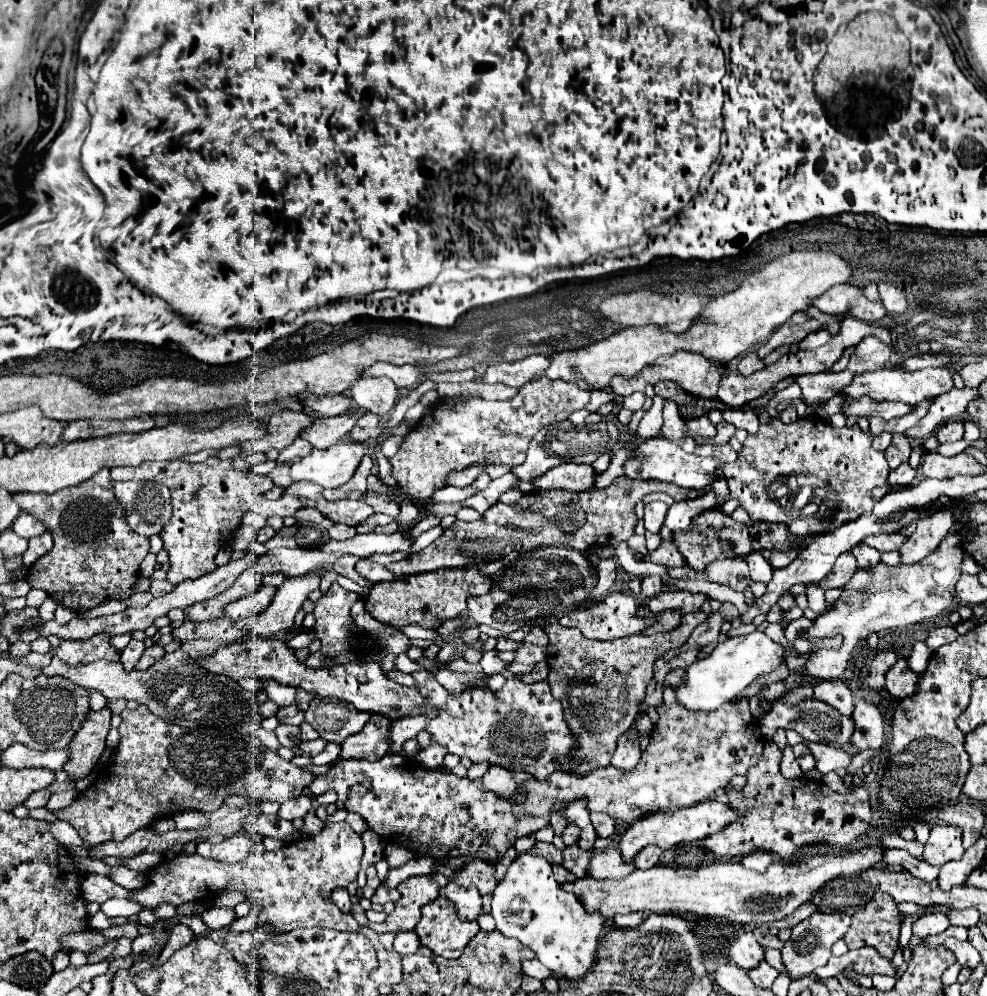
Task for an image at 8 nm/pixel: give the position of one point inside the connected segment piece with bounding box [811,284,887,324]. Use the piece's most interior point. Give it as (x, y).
(846, 299)

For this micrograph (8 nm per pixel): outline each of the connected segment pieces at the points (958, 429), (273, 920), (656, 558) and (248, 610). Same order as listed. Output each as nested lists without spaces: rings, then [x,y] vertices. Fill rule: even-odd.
[[[951,420],[939,428],[937,438],[939,442],[957,442],[963,438],[963,432],[965,432],[963,420]]]
[[[327,822],[317,836],[301,838],[295,844],[279,848],[279,852],[265,850],[263,842],[253,844],[251,854],[245,858],[247,864],[227,864],[211,858],[201,858],[199,854],[181,852],[171,860],[163,860],[159,866],[155,866],[155,870],[149,870],[147,886],[137,890],[125,890],[103,874],[85,874],[81,880],[81,894],[87,902],[97,904],[103,904],[109,898],[131,898],[145,908],[155,908],[161,902],[171,902],[175,906],[205,898],[208,902],[208,895],[216,895],[219,890],[247,890],[247,900],[253,906],[259,906],[257,930],[251,932],[253,944],[263,942],[269,936],[265,924],[271,924],[273,930],[279,932],[287,932],[295,926],[365,932],[365,928],[359,926],[351,914],[343,914],[329,898],[335,888],[347,886],[349,882],[357,880],[361,858],[361,836],[347,822]]]
[[[663,540],[659,544],[657,550],[651,552],[651,560],[655,564],[663,564],[667,568],[675,568],[675,566],[683,566],[683,556],[679,556],[679,550],[675,548],[675,544],[671,540]]]
[[[261,586],[255,594],[245,596],[241,600],[229,604],[225,608],[225,616],[229,616],[231,620],[241,620],[241,618],[255,616],[257,612],[263,612],[271,604],[275,592],[277,592],[277,586]]]

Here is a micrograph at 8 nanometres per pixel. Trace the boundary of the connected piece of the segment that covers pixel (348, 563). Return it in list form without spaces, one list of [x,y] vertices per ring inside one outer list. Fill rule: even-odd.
[[[343,556],[343,558],[339,558],[335,564],[333,564],[333,570],[337,572],[337,574],[341,574],[341,576],[347,576],[347,578],[351,578],[353,582],[357,582],[359,586],[365,586],[365,588],[371,588],[373,584],[369,582],[369,580],[365,580],[363,576],[359,576],[357,574],[357,570],[355,570],[355,564],[357,564],[357,556]]]

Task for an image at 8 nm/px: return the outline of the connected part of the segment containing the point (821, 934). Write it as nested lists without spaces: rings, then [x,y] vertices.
[[[815,912],[807,920],[799,922],[793,928],[791,938],[781,948],[781,962],[785,966],[785,974],[789,976],[789,980],[797,980],[797,978],[803,978],[803,976],[809,976],[809,974],[815,972],[815,970],[803,970],[803,952],[809,958],[809,962],[829,960],[831,946],[847,932],[847,928],[849,928],[849,916],[843,914],[843,912],[827,912],[827,914],[825,912]]]

